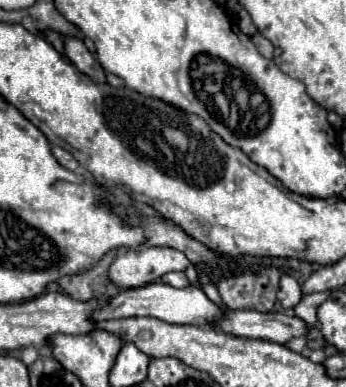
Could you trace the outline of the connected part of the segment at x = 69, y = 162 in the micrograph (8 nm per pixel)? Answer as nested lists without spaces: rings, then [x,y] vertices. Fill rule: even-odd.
[[[59,146],[53,148],[53,156],[57,158],[57,162],[59,162],[61,166],[65,166],[65,168],[69,168],[69,170],[77,170],[77,168],[79,168],[79,162],[77,162],[67,150],[63,150],[63,148],[59,148]]]

